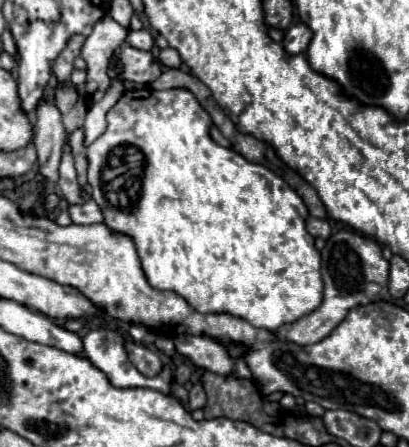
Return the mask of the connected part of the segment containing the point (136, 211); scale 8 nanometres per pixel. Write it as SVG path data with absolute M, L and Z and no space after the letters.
M131 89L121 95L121 99L107 111L107 129L105 133L87 147L87 161L91 163L91 169L87 171L87 183L91 185L91 197L101 207L105 215L105 223L119 233L125 233L135 239L137 253L143 263L143 271L147 275L147 281L155 289L169 289L179 293L187 299L187 303L197 309L199 313L231 313L235 317L241 317L249 321L253 327L263 329L279 329L279 323L297 321L297 317L303 317L305 313L311 313L321 303L321 273L319 273L319 251L313 245L313 237L305 229L305 217L307 207L301 201L301 197L271 169L259 163L247 161L237 151L225 149L217 145L211 137L213 121L209 113L201 107L197 97L189 89Z

